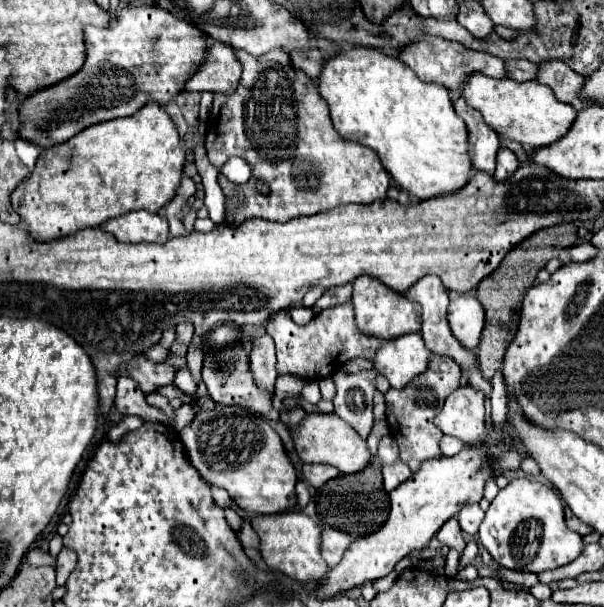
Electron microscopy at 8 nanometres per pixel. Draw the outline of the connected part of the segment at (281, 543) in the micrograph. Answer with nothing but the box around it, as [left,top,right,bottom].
[251,511,329,583]

